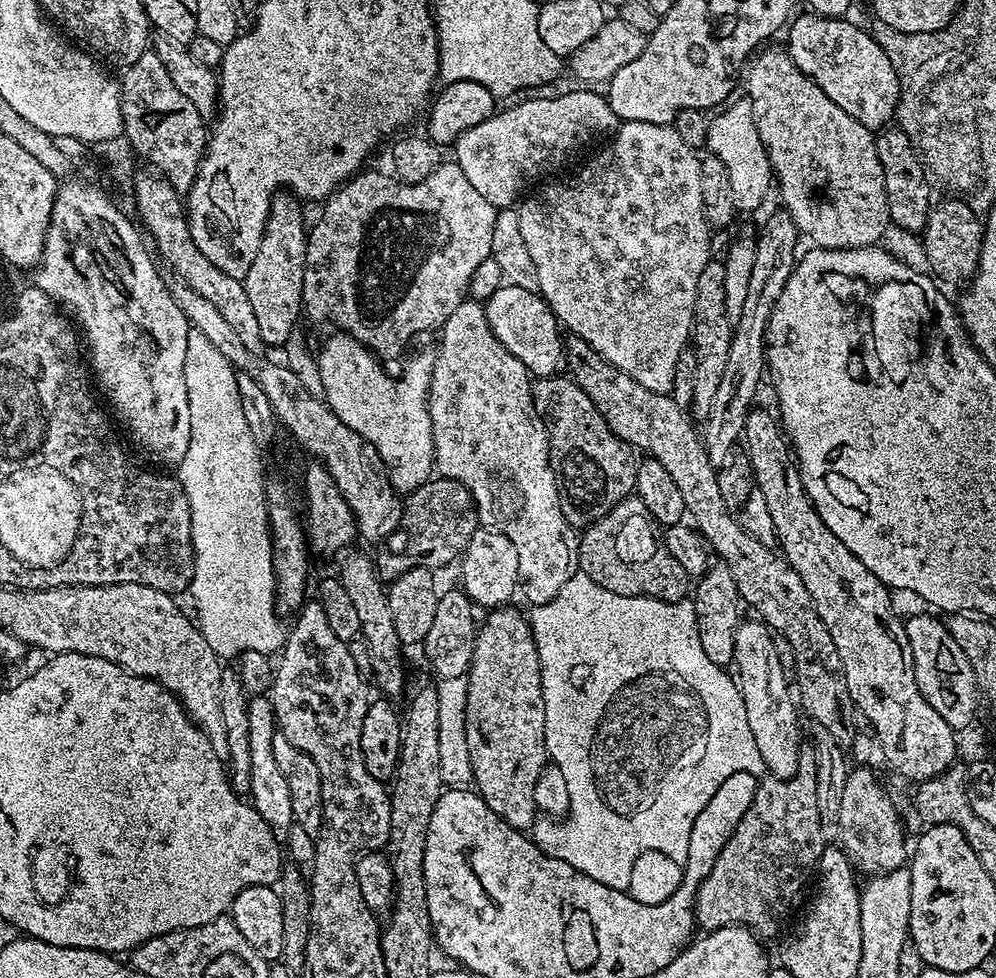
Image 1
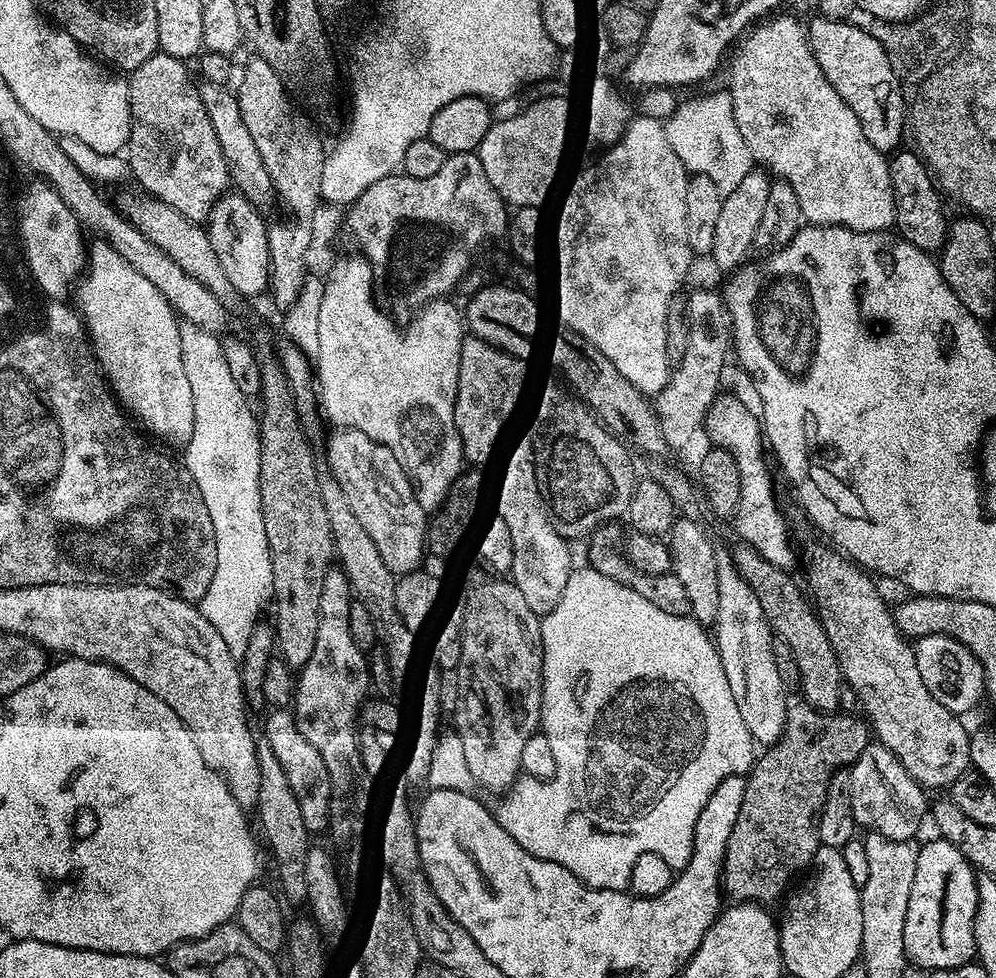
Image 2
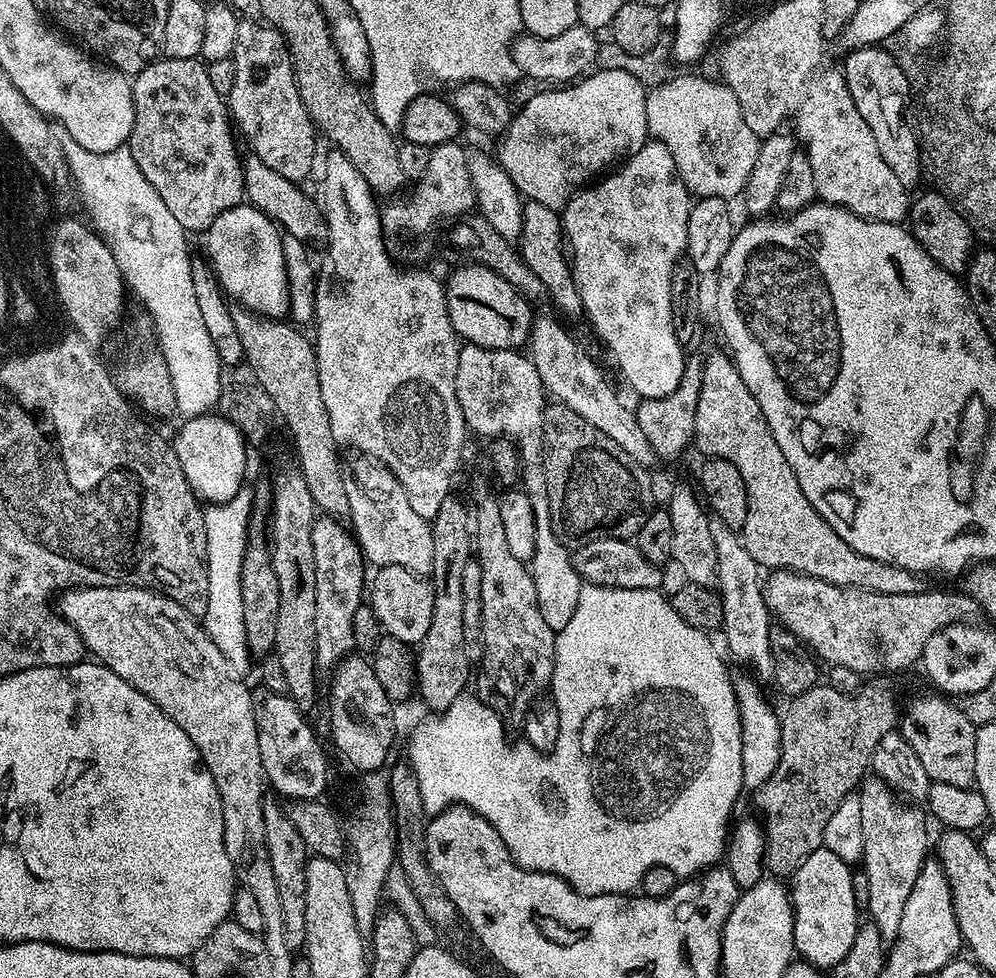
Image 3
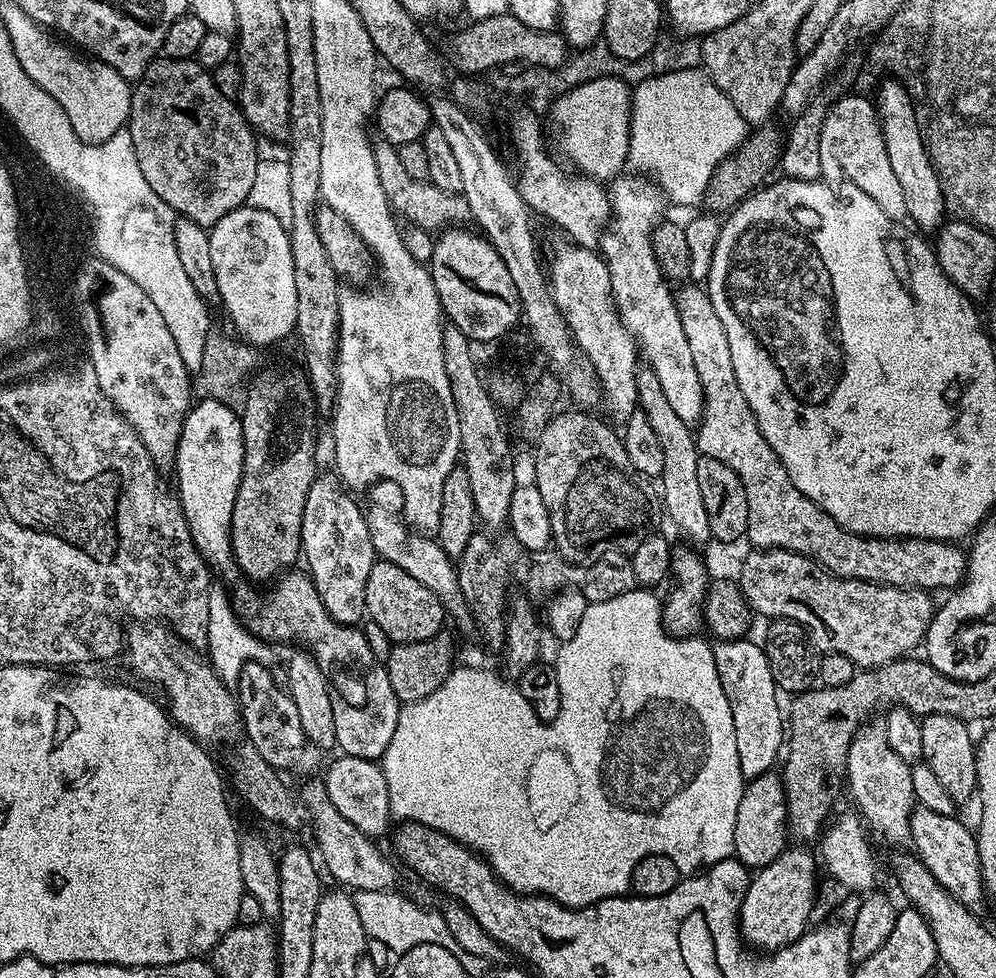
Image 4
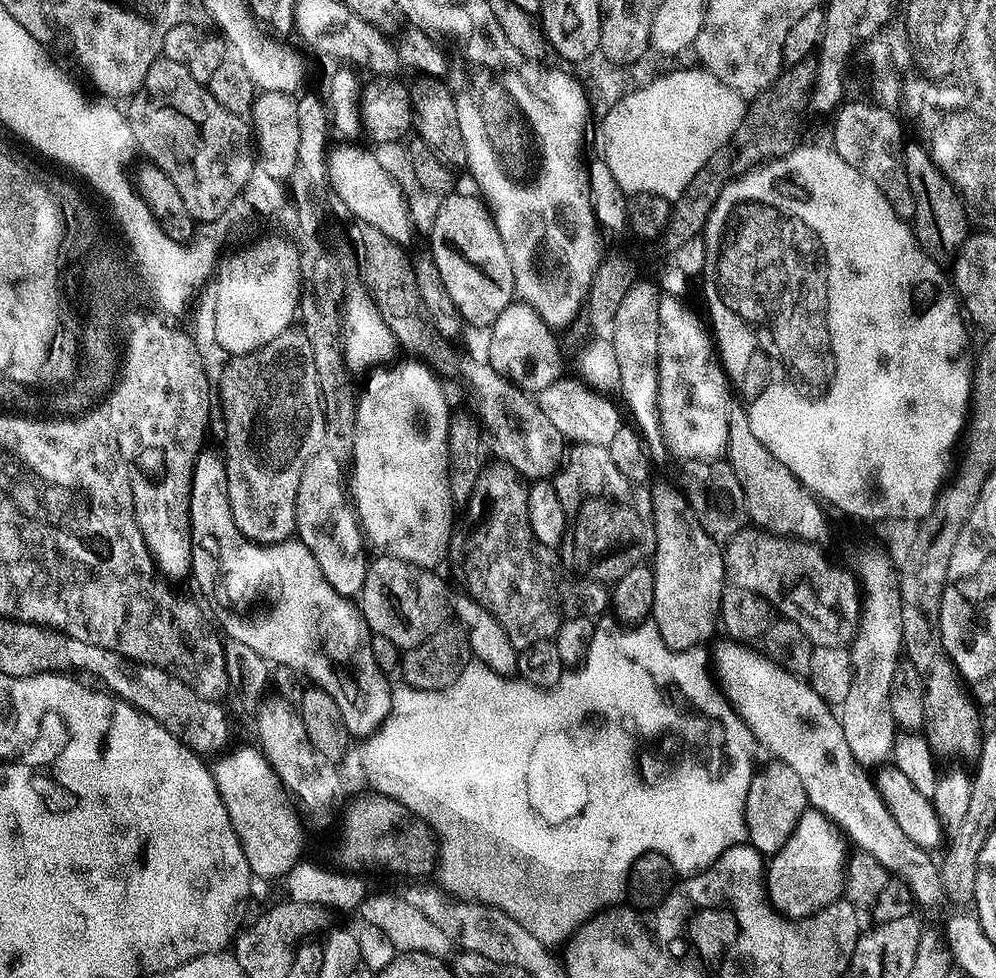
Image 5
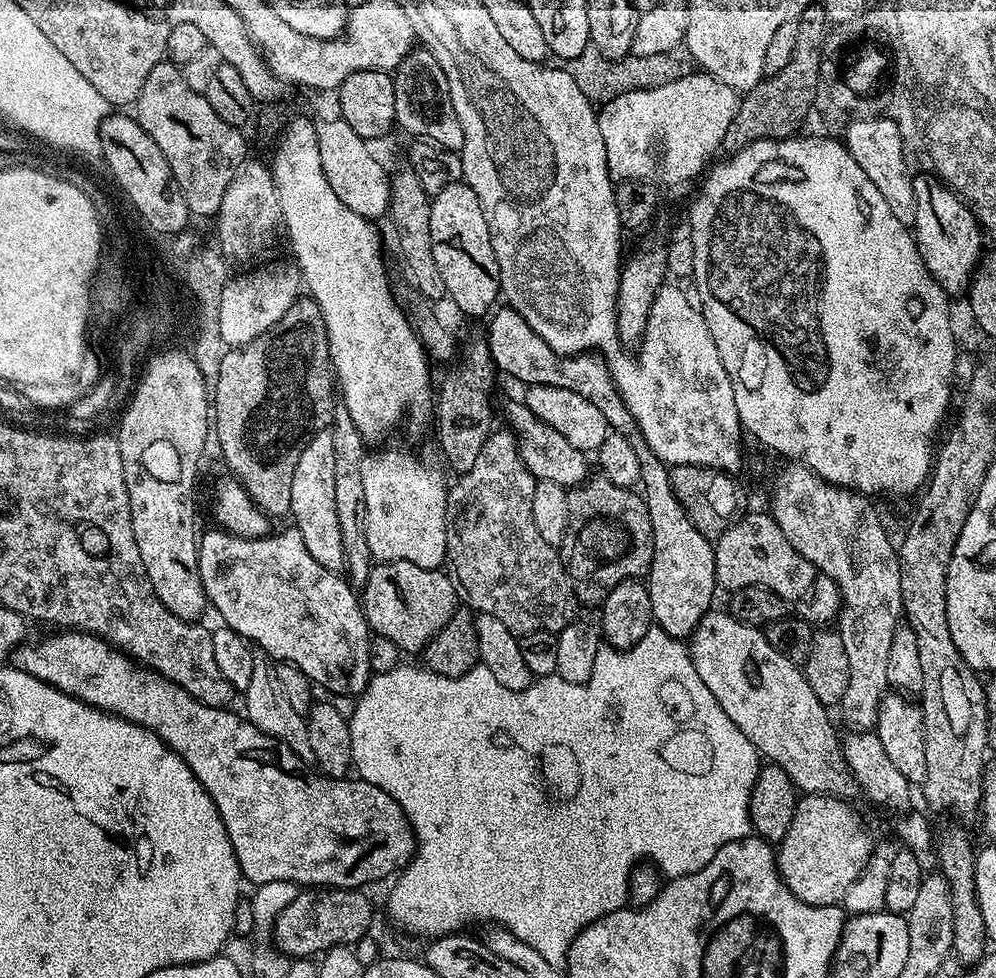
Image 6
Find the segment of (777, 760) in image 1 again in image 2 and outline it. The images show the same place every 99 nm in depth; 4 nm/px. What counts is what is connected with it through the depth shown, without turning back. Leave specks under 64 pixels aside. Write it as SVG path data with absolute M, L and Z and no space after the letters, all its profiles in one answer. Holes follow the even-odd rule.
M732 562L725 563L720 569L719 614L714 631L722 670L726 670L726 680L730 682L734 702L738 702L738 710L746 721L746 730L750 730L757 745L779 743L790 707L789 689L782 674L778 674L774 633L762 610L762 602L758 602L758 594L750 590Z

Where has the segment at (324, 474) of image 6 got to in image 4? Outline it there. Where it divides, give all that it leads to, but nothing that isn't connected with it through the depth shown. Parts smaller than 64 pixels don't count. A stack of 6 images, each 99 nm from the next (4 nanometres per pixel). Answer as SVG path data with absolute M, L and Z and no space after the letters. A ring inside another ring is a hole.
M317 475L310 486L310 494L306 494L300 547L303 563L308 563L307 571L330 618L339 624L356 626L366 616L366 578L370 578L370 570L376 565L378 557L374 542L370 542L365 509L361 505L359 508L351 495L355 496L339 476Z

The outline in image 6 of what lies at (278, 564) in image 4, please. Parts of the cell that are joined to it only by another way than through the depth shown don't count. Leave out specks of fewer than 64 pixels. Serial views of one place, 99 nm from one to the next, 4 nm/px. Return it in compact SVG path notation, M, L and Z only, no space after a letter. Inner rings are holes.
M297 298L286 310L286 314L282 314L282 318L278 318L278 322L270 330L266 330L261 336L254 338L248 344L232 346L225 351L220 373L214 381L214 440L220 443L220 452L224 455L229 470L232 471L229 473L240 481L240 484L248 492L248 497L269 518L287 517L291 513L290 486L294 486L294 469L298 466L298 458L302 458L302 450L306 450L306 446L310 446L312 439L331 425L334 411L332 396L334 400L334 373L332 362L328 359L328 331L324 325L324 316L320 312L320 307L311 298Z

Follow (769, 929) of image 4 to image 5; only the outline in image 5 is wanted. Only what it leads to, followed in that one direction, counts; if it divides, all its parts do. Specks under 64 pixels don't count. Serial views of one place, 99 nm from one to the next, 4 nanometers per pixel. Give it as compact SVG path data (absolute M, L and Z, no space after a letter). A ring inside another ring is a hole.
M814 807L798 818L786 844L766 864L766 895L785 918L802 920L841 899L846 871L845 837L824 813Z

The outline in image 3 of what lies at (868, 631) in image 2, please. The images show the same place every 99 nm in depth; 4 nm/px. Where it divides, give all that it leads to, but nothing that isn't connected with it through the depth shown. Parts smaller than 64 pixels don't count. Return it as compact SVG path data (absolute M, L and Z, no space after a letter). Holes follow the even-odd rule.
M940 694L932 695L936 696L916 696L905 708L903 705L898 716L898 731L913 750L918 761L922 762L923 769L926 770L932 782L946 782L946 786L958 786L959 788L973 787L976 782L974 746L976 745L977 725L972 724L970 718L966 718L966 714L962 714L959 703Z

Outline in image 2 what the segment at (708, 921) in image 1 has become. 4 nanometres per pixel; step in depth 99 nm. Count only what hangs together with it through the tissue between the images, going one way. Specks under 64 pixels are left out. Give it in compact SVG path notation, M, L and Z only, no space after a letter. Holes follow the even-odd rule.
M806 702L799 703L793 703L788 709L779 743L771 745L765 751L768 753L761 760L759 757L747 773L748 785L742 798L742 810L738 810L738 822L734 822L734 834L730 836L724 855L722 892L727 899L729 896L729 901L772 906L787 890L788 883L809 867L821 846L820 815L832 775L855 763L870 743L869 725L859 715L820 712Z

